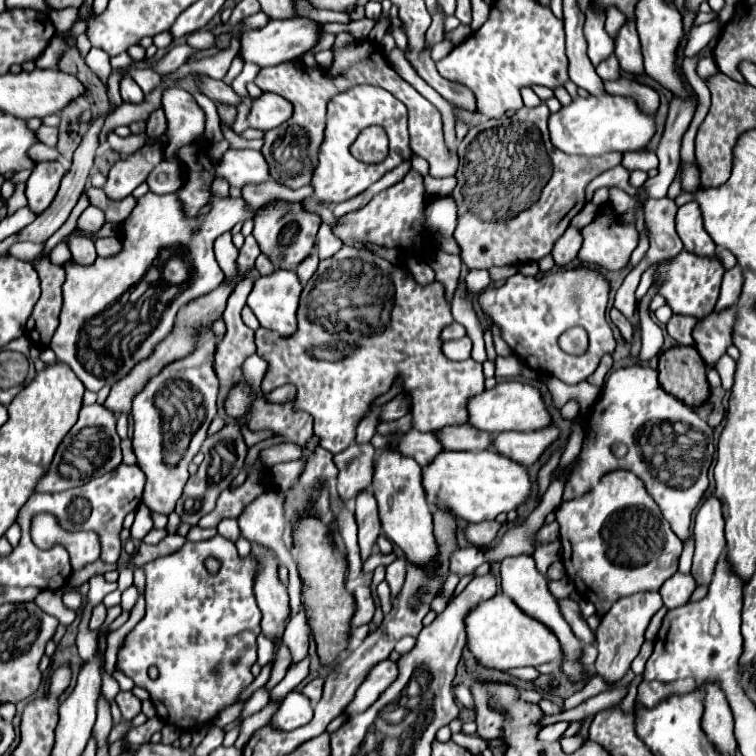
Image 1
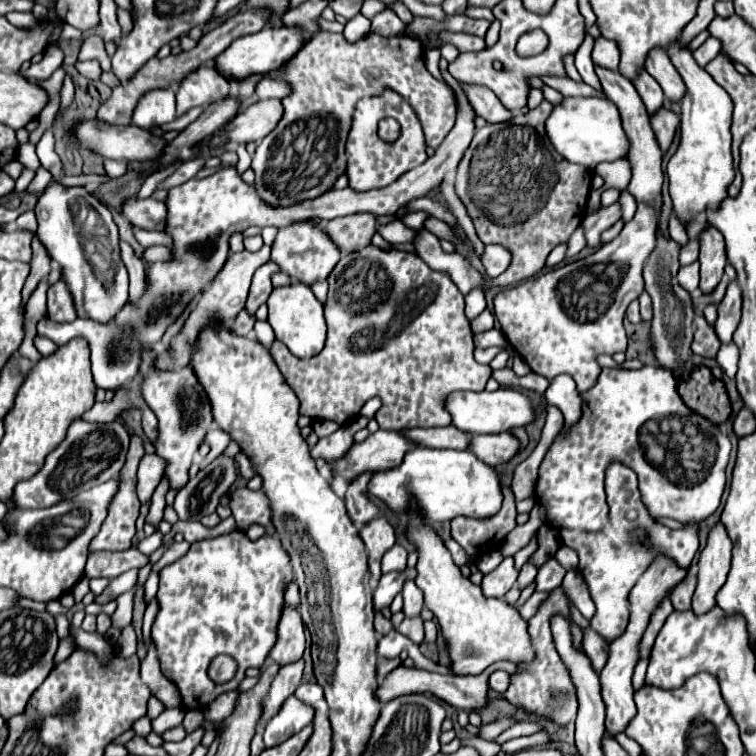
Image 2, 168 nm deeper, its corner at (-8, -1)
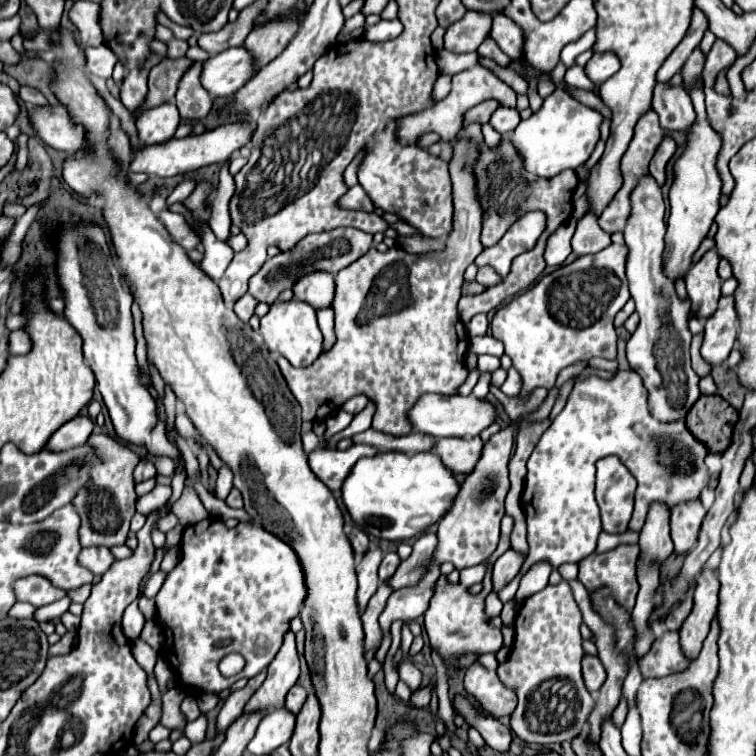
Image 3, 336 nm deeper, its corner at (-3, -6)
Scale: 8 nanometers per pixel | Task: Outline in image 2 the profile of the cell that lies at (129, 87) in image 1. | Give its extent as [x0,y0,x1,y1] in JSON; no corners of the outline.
[133,91,175,129]

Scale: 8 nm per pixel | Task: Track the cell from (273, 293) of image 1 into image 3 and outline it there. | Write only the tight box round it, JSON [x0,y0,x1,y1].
[260,298,322,366]

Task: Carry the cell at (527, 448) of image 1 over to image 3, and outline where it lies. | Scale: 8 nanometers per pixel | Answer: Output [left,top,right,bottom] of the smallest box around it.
[434,436,484,474]

